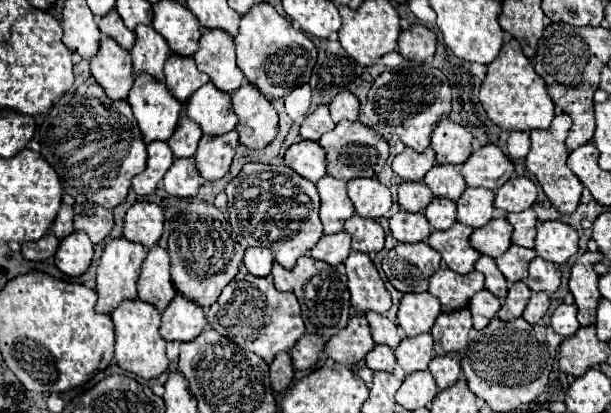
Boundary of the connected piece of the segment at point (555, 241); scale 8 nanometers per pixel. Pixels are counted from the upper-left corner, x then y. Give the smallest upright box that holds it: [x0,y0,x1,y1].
[536,221,578,263]

